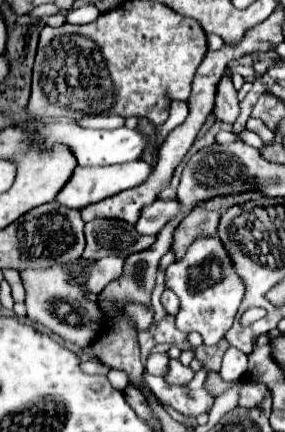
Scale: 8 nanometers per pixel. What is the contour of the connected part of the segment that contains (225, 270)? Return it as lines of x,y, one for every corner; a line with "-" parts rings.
198,237
184,259
176,261
184,265
170,265
166,269
166,287
174,289
180,299
180,311
176,315
176,329
190,333
198,331
204,337
204,345
216,345
232,327
238,305
244,297
244,285
232,269
232,261
226,255
218,237

